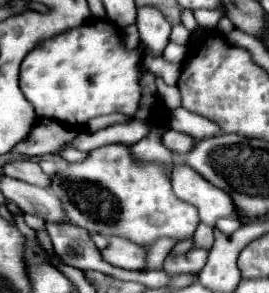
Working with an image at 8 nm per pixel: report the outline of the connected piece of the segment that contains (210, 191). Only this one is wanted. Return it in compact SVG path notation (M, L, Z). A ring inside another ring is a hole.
M174 166L172 168L172 186L174 194L188 202L194 204L200 212L200 220L208 226L214 226L218 218L232 216L234 218L234 202L226 192L220 188L212 186L208 180L198 176L190 166Z

